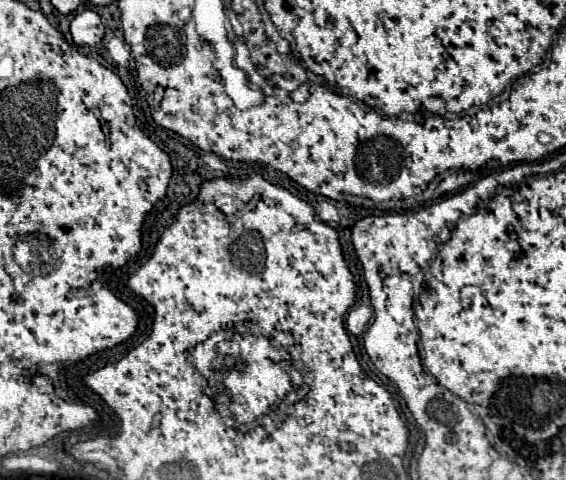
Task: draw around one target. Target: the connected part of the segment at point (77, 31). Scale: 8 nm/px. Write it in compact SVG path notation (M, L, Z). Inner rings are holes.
M88 8L78 12L76 18L70 22L70 32L78 46L100 42L104 38L104 24L100 14Z

